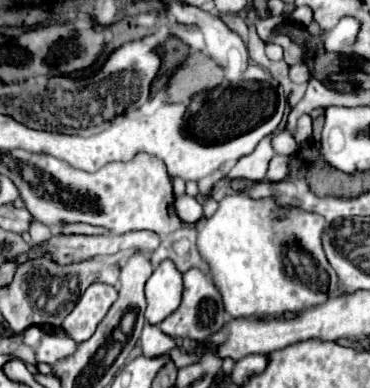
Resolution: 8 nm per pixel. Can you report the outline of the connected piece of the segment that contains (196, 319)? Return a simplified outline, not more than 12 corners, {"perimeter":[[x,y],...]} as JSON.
{"perimeter":[[183,273],[181,305],[159,323],[171,339],[205,341],[225,327],[217,287]]}

